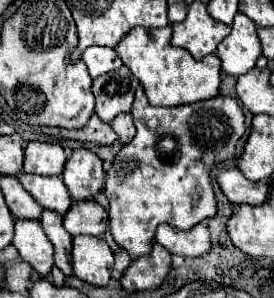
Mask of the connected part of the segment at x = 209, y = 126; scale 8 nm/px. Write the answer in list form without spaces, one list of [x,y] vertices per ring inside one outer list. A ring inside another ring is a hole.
[[[143,87],[135,93],[131,115],[137,135],[119,149],[105,177],[105,193],[109,199],[111,233],[115,241],[137,259],[151,251],[151,241],[159,223],[169,223],[177,229],[191,229],[193,225],[217,215],[217,199],[209,171],[217,163],[235,159],[237,143],[245,135],[245,115],[239,103],[229,95],[217,95],[175,109],[151,107]],[[165,135],[171,135],[177,143],[177,149],[169,155],[163,155],[159,147]],[[195,165],[201,165],[203,169],[191,171]]]

